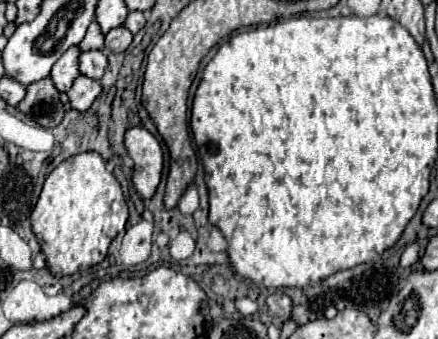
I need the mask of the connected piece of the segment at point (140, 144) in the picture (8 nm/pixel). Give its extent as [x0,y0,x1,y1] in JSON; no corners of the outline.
[124,125,164,199]

